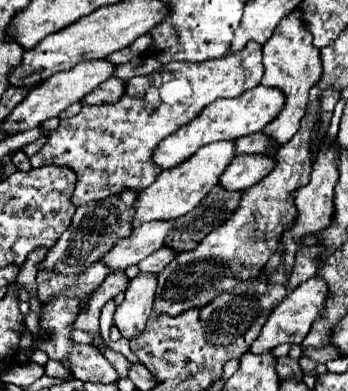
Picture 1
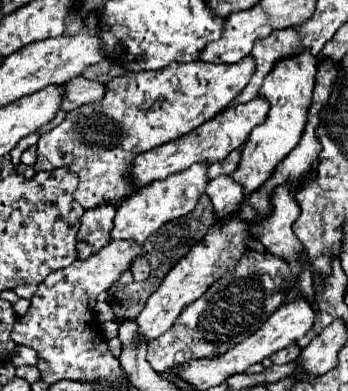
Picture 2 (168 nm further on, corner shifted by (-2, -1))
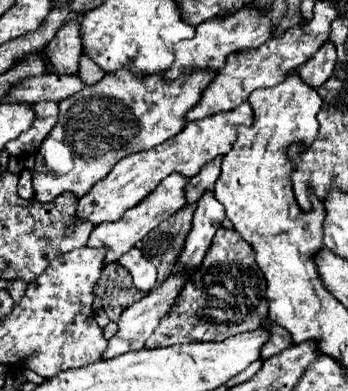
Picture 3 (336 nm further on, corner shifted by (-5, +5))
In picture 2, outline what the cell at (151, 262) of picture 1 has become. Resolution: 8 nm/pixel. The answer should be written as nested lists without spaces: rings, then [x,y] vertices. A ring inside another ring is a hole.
[[[136,258],[134,260],[134,264],[132,264],[132,276],[134,276],[134,280],[146,280],[148,276],[150,276],[150,264],[148,264],[148,260],[146,258]]]

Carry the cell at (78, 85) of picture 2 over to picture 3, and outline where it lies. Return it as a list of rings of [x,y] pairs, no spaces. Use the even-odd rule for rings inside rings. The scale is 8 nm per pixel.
[[[55,74],[31,76],[31,80],[23,80],[19,88],[11,88],[11,96],[7,96],[7,102],[9,104],[17,104],[17,102],[37,104],[43,100],[61,102],[73,96],[75,92],[79,92],[79,88],[85,88],[85,84],[79,80],[77,74],[73,76],[55,76]]]

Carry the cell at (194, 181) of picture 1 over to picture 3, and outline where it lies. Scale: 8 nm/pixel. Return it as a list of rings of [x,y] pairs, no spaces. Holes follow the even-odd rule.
[[[173,174],[167,176],[159,188],[155,188],[155,192],[151,192],[151,196],[147,196],[147,200],[141,200],[135,208],[131,208],[131,212],[123,214],[121,220],[111,222],[111,224],[99,224],[93,228],[87,246],[95,246],[95,248],[107,248],[107,256],[103,260],[103,264],[111,264],[117,262],[121,258],[123,252],[131,250],[135,246],[135,242],[139,242],[141,238],[145,238],[153,228],[157,228],[163,220],[167,220],[171,214],[175,214],[177,210],[181,210],[185,206],[185,184],[189,182],[189,178],[181,176],[181,174]]]

